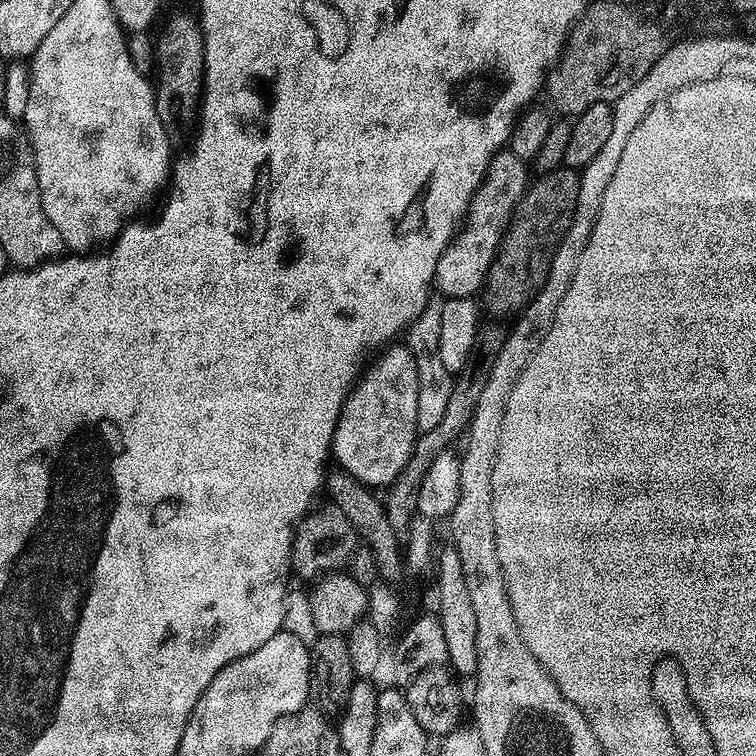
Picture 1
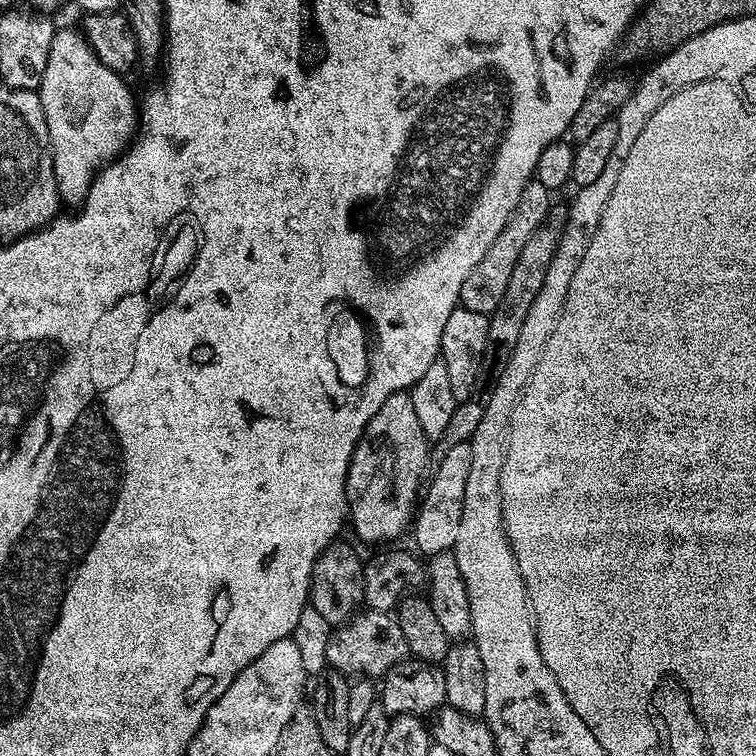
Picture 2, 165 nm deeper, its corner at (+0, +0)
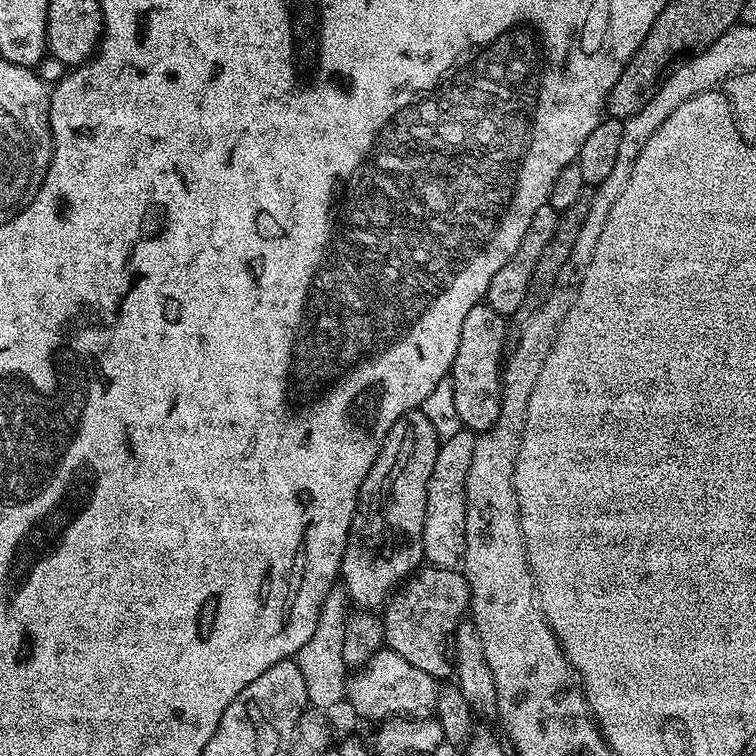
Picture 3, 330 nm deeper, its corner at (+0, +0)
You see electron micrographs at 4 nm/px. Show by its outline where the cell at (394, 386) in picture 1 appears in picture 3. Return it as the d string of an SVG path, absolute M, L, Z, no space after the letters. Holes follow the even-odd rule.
M423 410L405 412L386 434L374 466L360 487L339 579L349 601L360 610L380 610L413 572L425 563L422 526L426 486L441 439Z

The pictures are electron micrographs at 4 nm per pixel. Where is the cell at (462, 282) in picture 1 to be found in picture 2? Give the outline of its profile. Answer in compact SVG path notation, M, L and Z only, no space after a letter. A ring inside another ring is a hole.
M538 183L527 184L522 190L522 198L518 198L518 206L512 211L512 217L506 222L502 234L494 238L494 246L486 250L486 258L474 266L470 278L462 282L460 291L460 304L466 310L474 310L478 314L488 316L496 309L498 302L502 302L502 294L506 294L506 285L510 283L510 274L514 271L518 257L522 255L522 249L526 242L530 242L530 234L538 230L548 218L549 211L554 203L550 198L550 189Z

